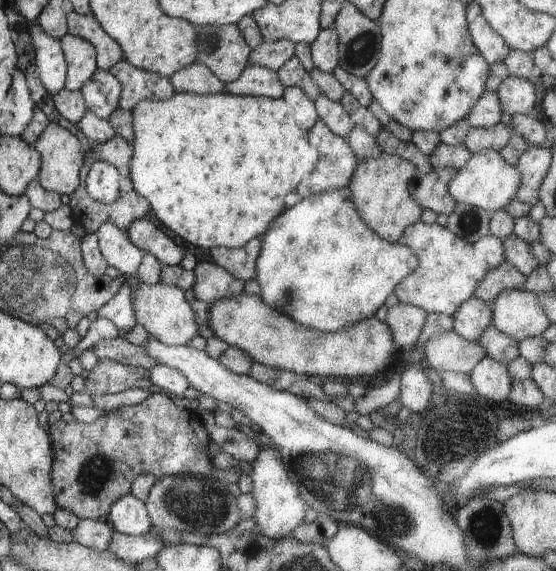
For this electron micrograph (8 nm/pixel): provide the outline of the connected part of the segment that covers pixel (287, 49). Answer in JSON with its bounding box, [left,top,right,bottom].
[249,39,295,72]

